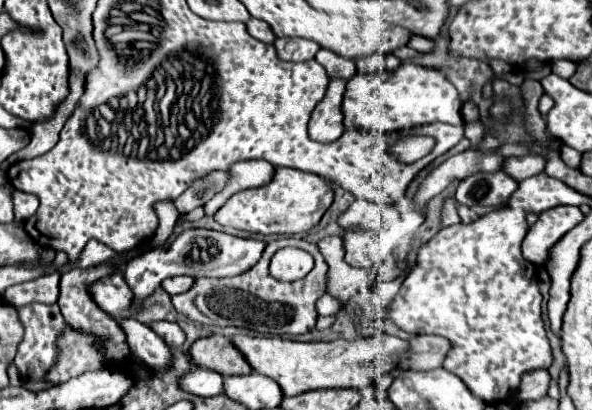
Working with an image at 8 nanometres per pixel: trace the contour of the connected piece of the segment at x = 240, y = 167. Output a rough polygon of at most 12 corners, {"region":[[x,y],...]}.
{"region":[[237,161],[227,185],[205,203],[217,213],[225,201],[245,189],[263,187],[275,167],[267,161]]}

